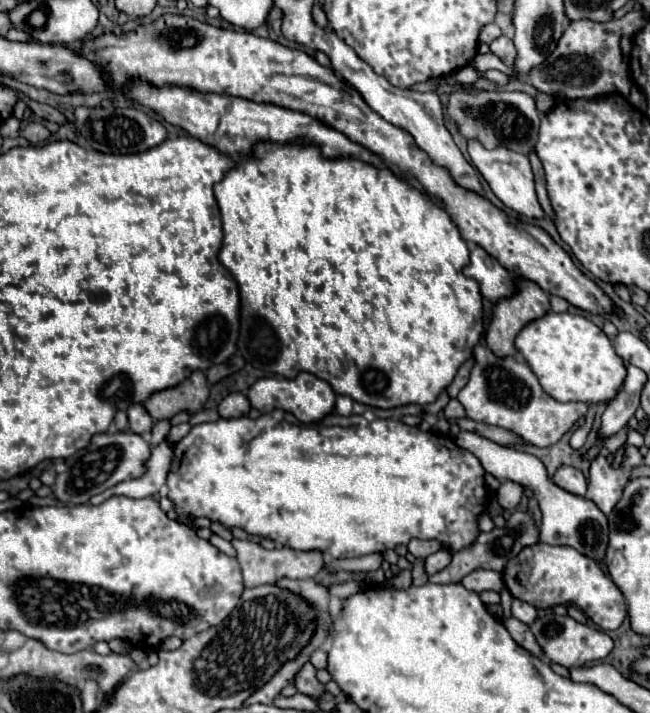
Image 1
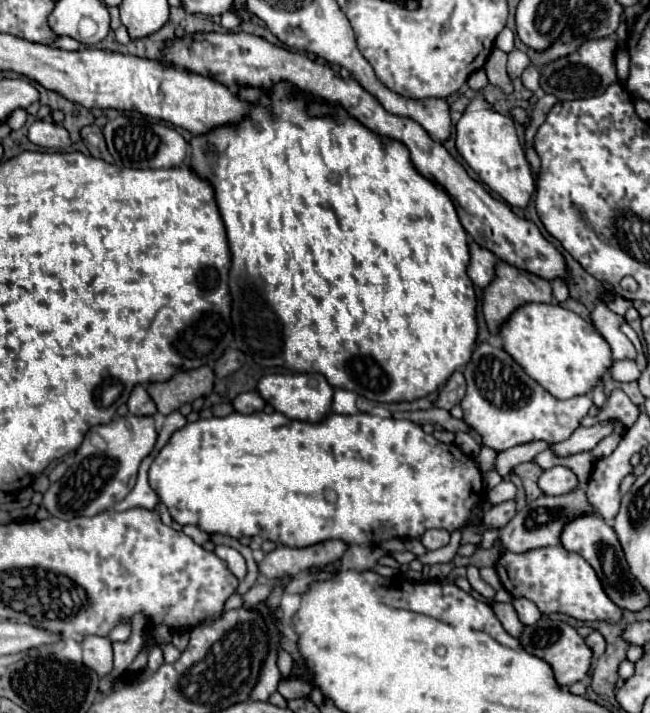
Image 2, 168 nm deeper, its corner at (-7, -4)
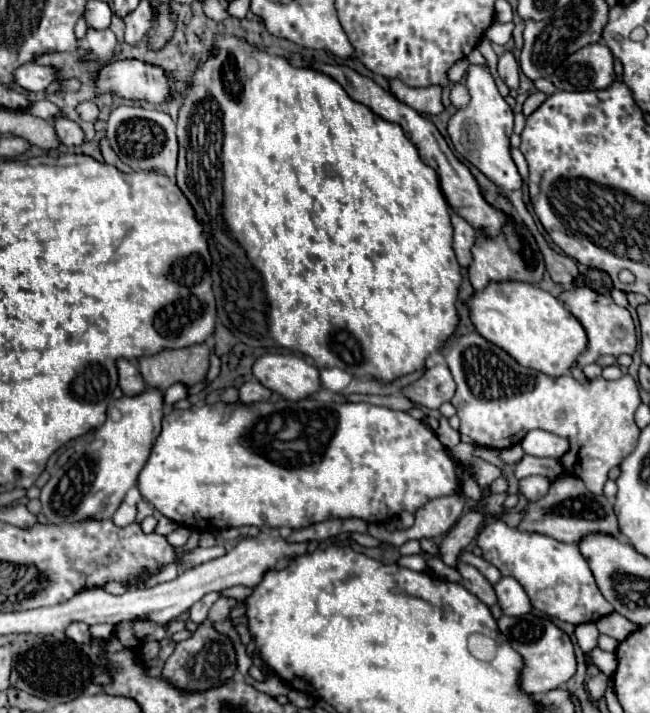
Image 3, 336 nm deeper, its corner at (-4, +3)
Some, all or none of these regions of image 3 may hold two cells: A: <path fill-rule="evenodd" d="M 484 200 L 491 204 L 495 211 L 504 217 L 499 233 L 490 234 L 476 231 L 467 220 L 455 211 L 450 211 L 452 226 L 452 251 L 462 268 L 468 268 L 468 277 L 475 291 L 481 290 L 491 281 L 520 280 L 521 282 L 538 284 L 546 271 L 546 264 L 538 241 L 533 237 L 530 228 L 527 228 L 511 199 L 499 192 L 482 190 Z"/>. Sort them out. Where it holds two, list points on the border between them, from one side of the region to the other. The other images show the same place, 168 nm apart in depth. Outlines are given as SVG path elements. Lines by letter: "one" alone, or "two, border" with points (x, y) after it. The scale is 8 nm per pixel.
A: two, border (477, 231), (474, 243), (470, 249), (471, 260), (468, 267)

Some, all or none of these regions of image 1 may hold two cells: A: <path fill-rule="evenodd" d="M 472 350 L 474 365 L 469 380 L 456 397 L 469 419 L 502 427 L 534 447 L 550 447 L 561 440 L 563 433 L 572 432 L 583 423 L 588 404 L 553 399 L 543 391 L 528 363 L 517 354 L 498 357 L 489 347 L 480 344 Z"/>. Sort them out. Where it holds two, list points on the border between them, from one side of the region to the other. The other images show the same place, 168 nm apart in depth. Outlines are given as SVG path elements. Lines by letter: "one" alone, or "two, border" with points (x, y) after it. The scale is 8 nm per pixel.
A: one

